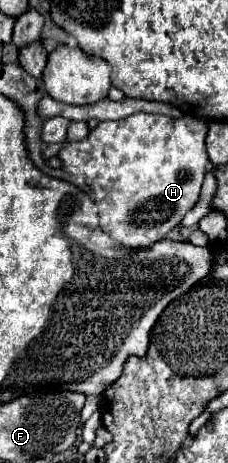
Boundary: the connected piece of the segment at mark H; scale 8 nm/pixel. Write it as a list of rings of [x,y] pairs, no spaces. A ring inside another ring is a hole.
[[[135,113],[117,121],[101,121],[87,139],[77,143],[67,143],[59,157],[63,159],[63,169],[73,175],[83,175],[87,185],[95,193],[95,203],[99,207],[101,229],[125,247],[149,247],[163,239],[173,227],[177,227],[185,213],[199,199],[199,189],[207,173],[207,151],[205,151],[207,123],[203,119],[185,115],[173,119],[155,113]]]

